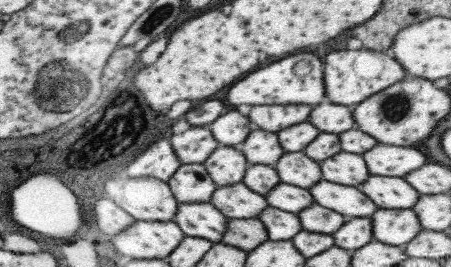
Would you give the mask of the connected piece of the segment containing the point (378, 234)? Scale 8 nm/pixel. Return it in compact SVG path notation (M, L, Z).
M377 210L371 216L371 226L373 238L389 246L403 246L421 230L411 210Z

